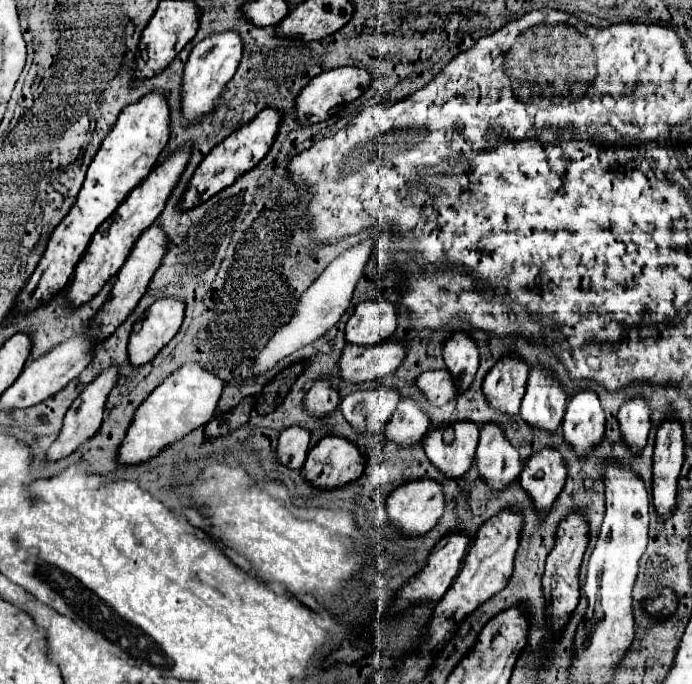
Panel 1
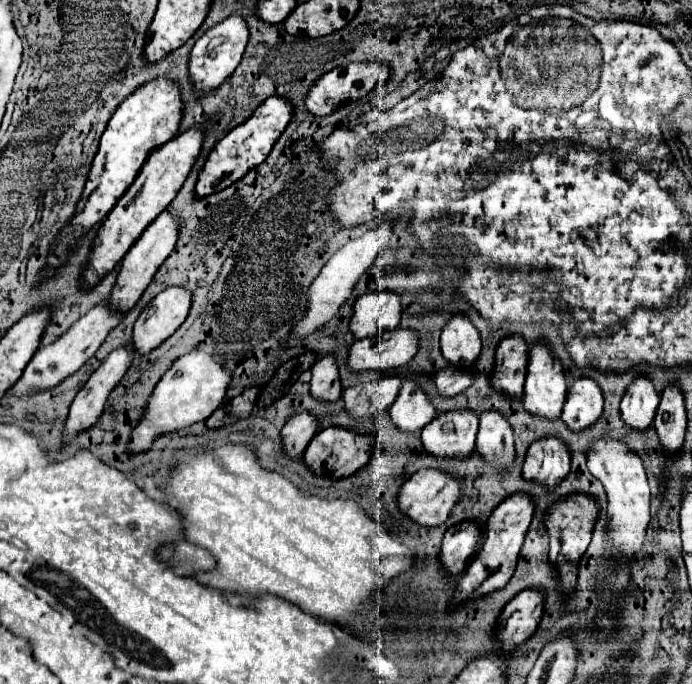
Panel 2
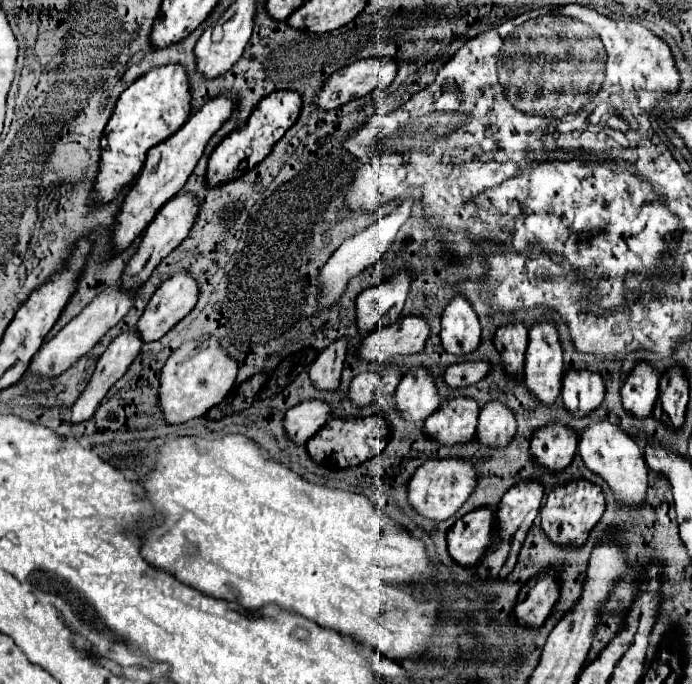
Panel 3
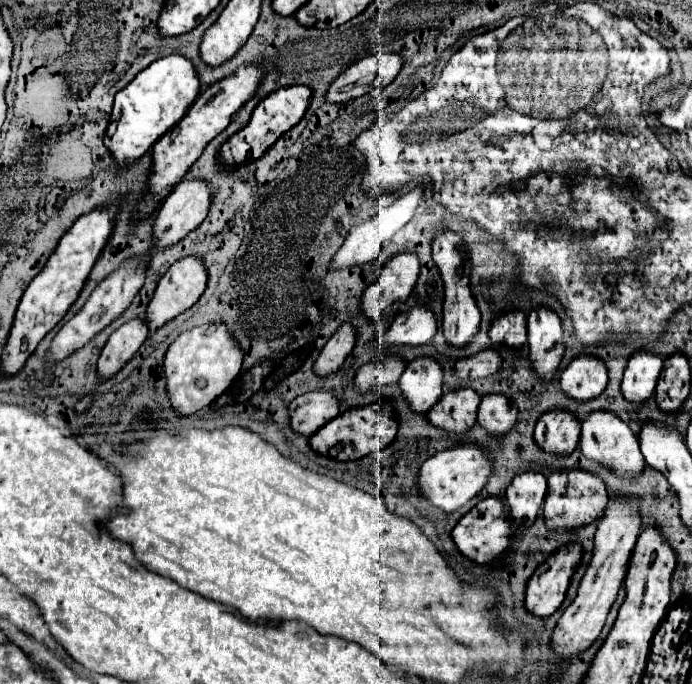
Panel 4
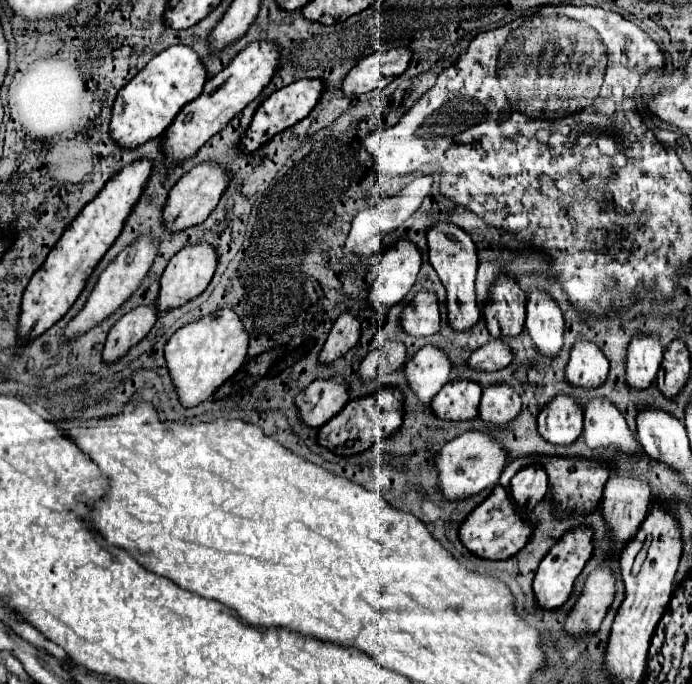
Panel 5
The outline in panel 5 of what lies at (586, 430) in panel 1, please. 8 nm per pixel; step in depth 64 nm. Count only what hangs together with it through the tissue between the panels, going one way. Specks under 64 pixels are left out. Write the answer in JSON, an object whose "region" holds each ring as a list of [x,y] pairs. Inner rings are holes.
{"region":[[[578,340],[572,348],[570,362],[566,366],[566,378],[572,384],[584,388],[600,386],[608,376],[608,360],[602,354],[600,346],[590,344],[588,340]]]}

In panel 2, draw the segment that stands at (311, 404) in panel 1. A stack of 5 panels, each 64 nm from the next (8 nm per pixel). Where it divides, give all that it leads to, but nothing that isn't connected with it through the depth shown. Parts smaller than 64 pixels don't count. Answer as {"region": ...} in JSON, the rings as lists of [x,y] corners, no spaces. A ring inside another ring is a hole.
{"region":[[[332,352],[322,356],[312,366],[310,392],[314,398],[320,398],[320,400],[338,400],[340,398],[342,386],[340,386],[338,362],[336,362],[336,356]]]}

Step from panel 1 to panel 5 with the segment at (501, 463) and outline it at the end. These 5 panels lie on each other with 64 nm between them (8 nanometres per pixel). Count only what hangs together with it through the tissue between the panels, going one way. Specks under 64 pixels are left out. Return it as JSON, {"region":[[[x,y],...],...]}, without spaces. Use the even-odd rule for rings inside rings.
{"region":[[[494,382],[484,388],[482,400],[480,400],[480,410],[478,410],[478,414],[484,422],[506,424],[520,410],[522,410],[520,394],[510,384]]]}

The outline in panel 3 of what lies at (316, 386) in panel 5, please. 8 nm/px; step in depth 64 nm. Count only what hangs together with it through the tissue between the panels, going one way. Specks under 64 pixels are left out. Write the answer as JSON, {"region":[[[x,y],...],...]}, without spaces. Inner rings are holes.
{"region":[[[304,400],[290,408],[284,418],[288,436],[296,444],[306,444],[328,420],[332,418],[332,406],[324,400]]]}

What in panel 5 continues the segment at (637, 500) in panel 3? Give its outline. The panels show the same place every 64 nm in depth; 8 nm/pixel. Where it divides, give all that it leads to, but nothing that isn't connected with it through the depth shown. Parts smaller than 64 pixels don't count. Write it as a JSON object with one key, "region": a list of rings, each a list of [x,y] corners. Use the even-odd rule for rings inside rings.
{"region":[[[594,398],[592,402],[586,404],[586,408],[584,408],[584,434],[582,436],[588,444],[588,448],[592,448],[592,450],[604,450],[608,446],[614,446],[614,448],[620,448],[622,452],[628,452],[628,454],[638,452],[636,436],[628,430],[622,412],[608,398]]]}

